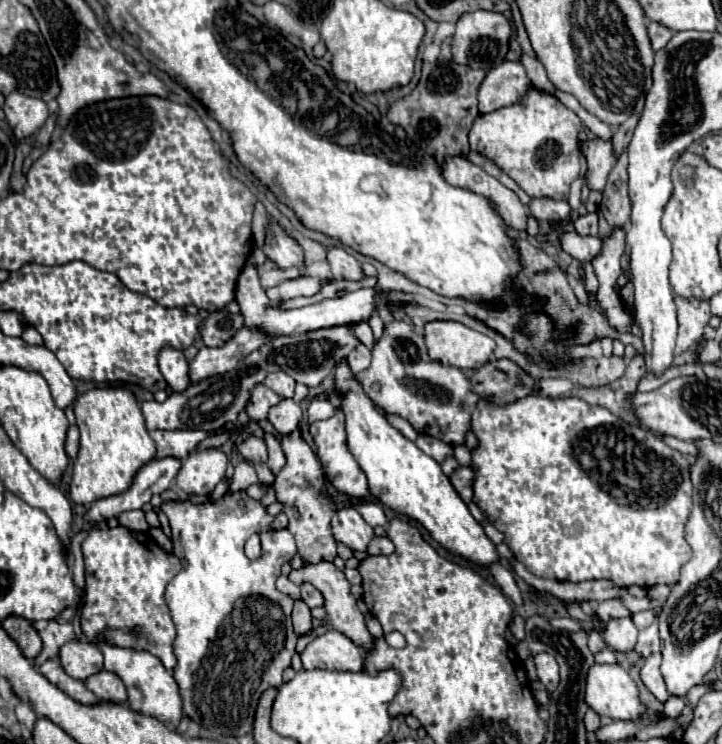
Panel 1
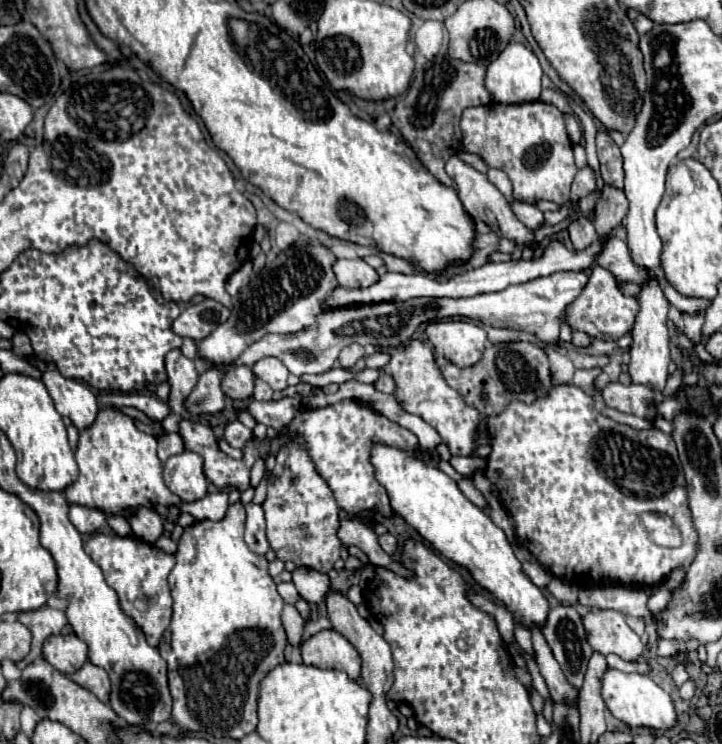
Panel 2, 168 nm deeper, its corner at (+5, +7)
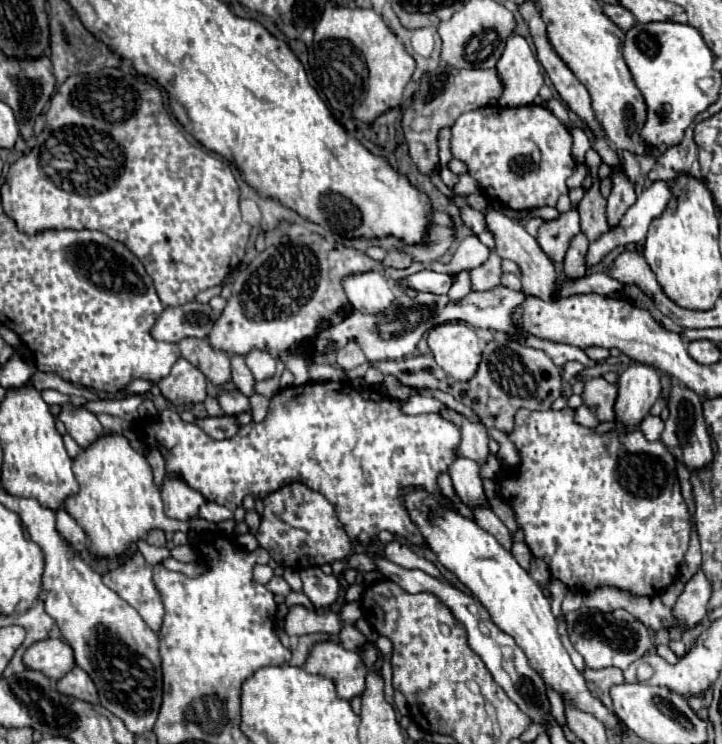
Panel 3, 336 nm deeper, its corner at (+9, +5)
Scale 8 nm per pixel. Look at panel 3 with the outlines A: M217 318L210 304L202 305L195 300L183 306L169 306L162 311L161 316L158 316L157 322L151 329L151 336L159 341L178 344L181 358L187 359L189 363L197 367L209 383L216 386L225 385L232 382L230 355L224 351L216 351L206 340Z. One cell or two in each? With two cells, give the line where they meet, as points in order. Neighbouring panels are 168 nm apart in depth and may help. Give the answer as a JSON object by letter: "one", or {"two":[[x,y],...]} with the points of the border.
{"A":{"two":[[205,339],[189,336],[181,339],[178,343]]}}

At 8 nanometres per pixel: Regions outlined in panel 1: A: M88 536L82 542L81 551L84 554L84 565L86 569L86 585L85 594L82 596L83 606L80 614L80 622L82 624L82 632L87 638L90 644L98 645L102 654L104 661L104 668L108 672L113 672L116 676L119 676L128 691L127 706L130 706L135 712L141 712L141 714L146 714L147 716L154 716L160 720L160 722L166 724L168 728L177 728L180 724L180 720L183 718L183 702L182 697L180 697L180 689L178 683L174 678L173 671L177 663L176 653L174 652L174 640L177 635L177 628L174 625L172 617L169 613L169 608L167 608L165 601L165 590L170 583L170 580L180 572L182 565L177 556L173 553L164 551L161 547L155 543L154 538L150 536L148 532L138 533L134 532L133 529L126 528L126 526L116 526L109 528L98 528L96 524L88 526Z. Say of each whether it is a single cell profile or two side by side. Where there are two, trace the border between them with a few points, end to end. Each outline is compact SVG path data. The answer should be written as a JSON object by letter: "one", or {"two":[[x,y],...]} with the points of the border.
{"A":{"two":[[96,644],[104,641],[112,645],[134,650],[145,650],[154,655],[172,673]]}}

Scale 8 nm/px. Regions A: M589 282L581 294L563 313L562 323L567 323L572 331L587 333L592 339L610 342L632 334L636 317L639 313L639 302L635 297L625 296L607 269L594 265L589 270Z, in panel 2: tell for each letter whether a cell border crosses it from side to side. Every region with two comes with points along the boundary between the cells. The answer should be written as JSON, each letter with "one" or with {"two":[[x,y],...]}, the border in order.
{"A":"one"}

